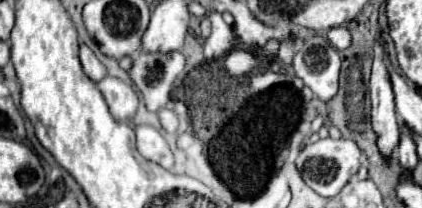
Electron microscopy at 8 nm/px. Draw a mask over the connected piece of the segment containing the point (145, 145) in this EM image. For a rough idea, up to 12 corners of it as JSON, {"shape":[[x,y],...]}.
{"shape":[[138,125],[144,159],[172,169],[174,155],[160,131]]}

